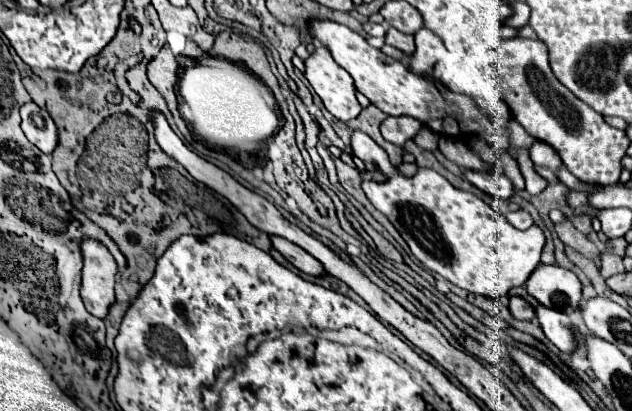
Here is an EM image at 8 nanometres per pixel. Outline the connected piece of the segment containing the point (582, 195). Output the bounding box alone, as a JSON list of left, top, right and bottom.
[568,190,590,212]

